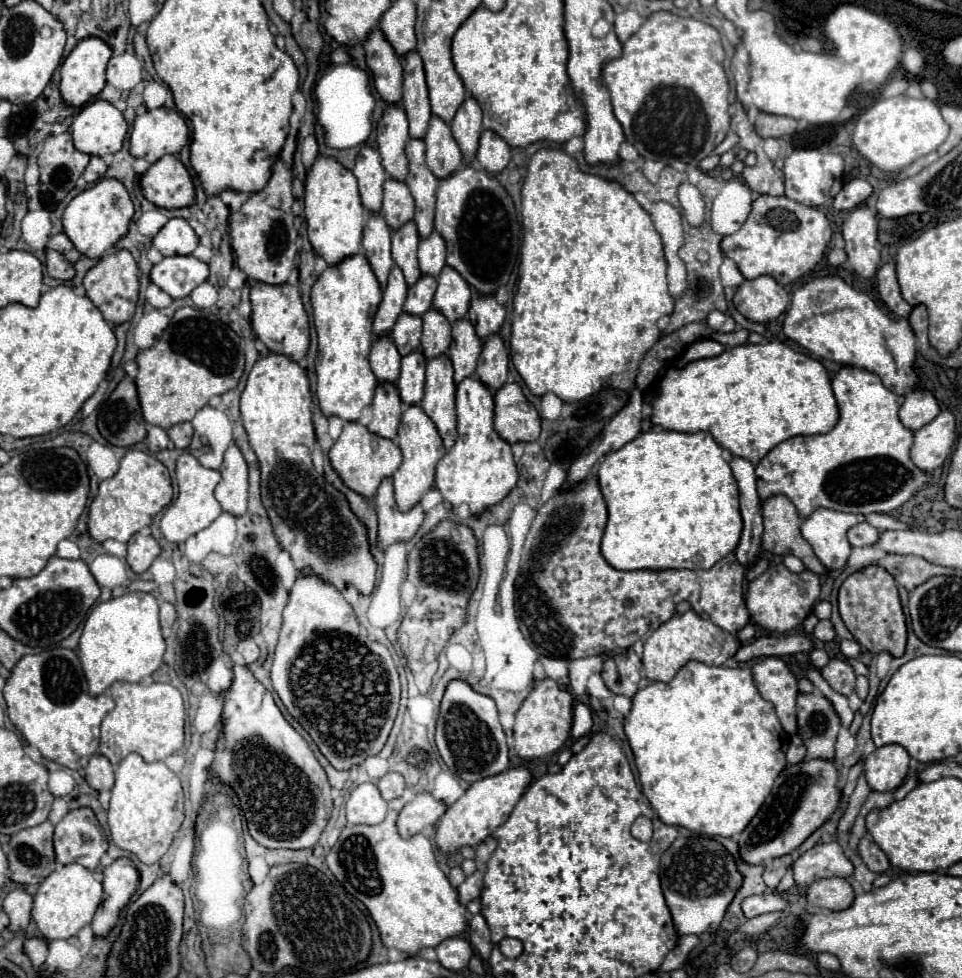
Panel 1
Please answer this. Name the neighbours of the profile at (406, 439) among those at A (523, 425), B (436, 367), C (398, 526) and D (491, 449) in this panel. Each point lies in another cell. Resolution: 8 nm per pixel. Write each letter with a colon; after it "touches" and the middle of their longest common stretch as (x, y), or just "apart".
A: apart
B: touches (435, 425)
C: touches (396, 501)
D: touches (435, 467)

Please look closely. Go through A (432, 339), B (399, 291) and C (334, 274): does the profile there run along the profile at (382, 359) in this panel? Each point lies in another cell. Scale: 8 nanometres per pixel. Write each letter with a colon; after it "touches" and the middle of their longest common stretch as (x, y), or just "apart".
A: apart
B: touches (381, 333)
C: touches (369, 361)

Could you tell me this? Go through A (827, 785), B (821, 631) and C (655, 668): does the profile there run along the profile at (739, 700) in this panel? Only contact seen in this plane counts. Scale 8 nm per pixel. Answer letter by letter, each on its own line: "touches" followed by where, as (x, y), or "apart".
A: touches (764, 801)
B: apart
C: touches (682, 667)

